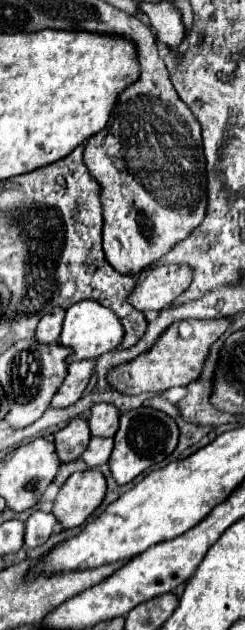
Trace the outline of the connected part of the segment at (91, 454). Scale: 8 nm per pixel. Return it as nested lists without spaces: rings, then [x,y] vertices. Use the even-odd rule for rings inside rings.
[[[91,438],[89,446],[83,454],[83,460],[87,462],[87,466],[95,468],[109,460],[111,450],[113,450],[113,438]]]

